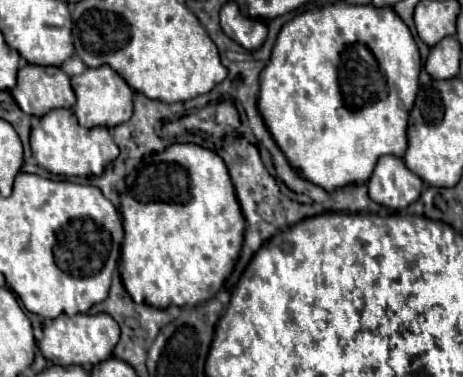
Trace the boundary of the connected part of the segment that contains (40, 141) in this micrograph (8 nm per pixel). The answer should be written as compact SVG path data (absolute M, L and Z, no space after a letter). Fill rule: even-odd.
M65 108L51 110L39 120L39 126L31 130L31 150L41 168L55 176L101 176L105 166L119 156L119 148L113 142L107 128L85 130L79 126L75 114Z

